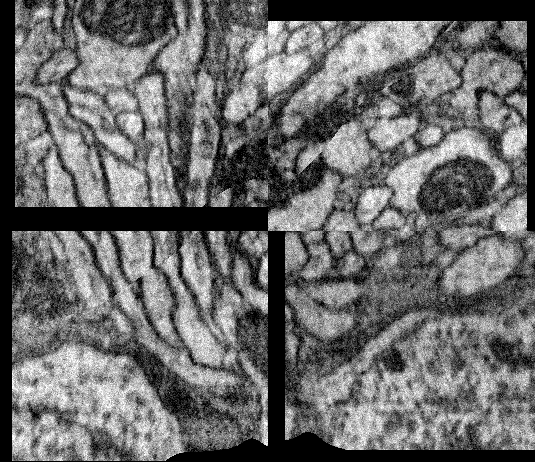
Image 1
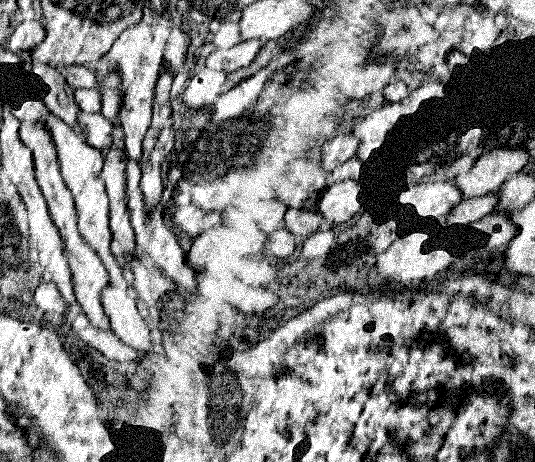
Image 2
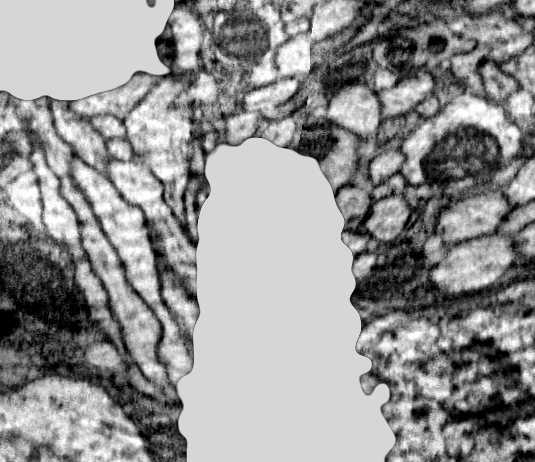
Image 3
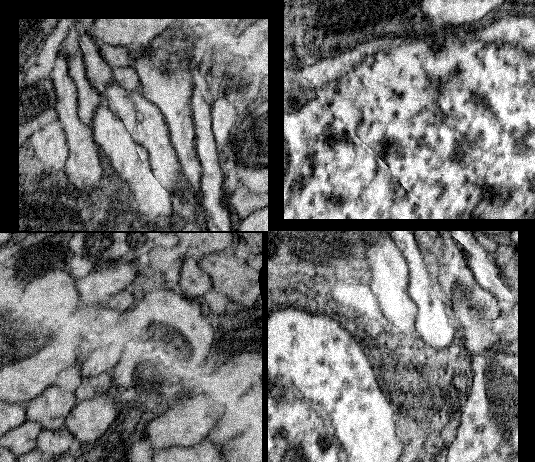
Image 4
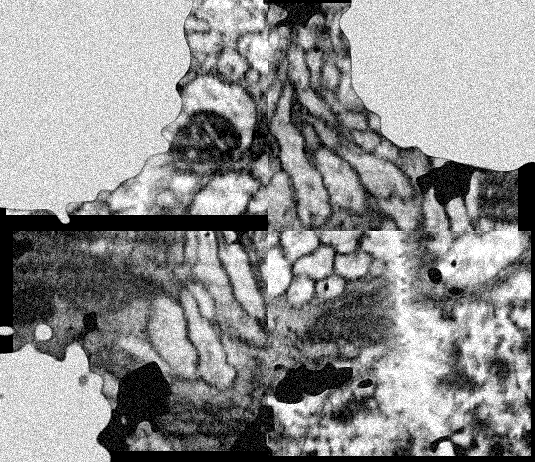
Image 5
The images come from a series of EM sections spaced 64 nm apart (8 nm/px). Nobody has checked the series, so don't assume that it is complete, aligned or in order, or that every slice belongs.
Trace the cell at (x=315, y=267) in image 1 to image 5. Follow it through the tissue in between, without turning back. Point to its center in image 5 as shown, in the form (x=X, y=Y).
(x=300, y=293)

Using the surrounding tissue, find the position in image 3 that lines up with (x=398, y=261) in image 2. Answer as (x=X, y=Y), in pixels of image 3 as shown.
(x=444, y=277)

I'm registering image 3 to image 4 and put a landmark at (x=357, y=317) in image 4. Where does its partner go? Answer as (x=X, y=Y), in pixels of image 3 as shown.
(x=116, y=380)

